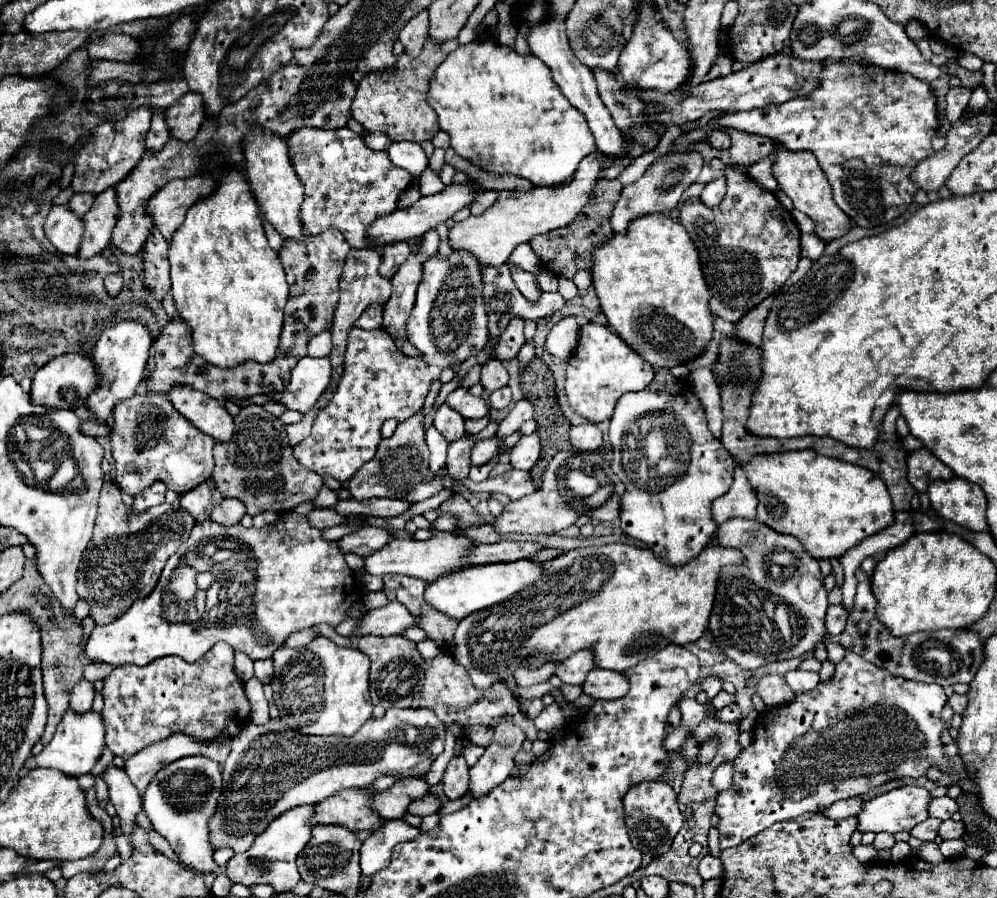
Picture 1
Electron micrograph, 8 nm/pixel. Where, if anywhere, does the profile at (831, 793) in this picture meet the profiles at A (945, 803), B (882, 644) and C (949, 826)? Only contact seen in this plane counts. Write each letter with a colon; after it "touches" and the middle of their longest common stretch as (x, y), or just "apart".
A: apart
B: touches (891, 673)
C: apart

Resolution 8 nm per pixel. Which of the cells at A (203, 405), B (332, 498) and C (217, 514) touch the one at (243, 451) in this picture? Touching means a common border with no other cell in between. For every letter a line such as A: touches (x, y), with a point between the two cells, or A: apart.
A: touches (231, 435)
B: touches (318, 492)
C: touches (237, 500)

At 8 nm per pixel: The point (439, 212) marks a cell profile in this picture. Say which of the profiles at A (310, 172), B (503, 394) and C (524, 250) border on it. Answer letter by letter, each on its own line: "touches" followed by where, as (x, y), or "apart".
A: touches (375, 221)
B: apart
C: apart

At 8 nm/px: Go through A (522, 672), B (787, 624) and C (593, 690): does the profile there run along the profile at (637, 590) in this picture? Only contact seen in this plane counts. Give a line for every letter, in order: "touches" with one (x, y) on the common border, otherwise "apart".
A: touches (531, 663)
B: touches (720, 576)
C: touches (609, 669)

